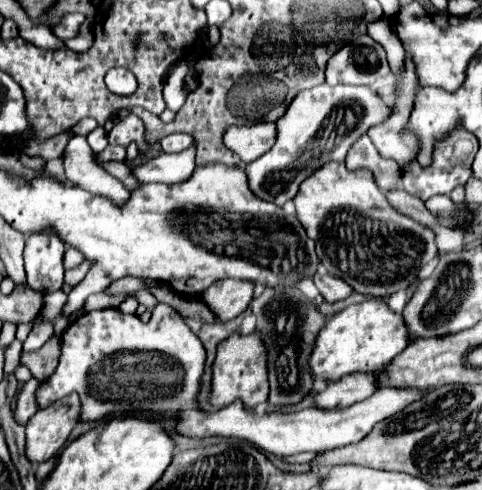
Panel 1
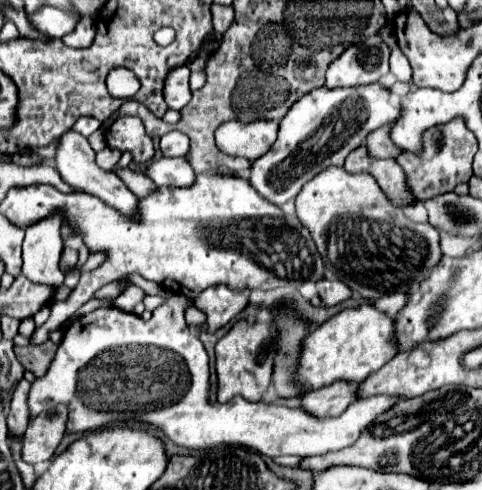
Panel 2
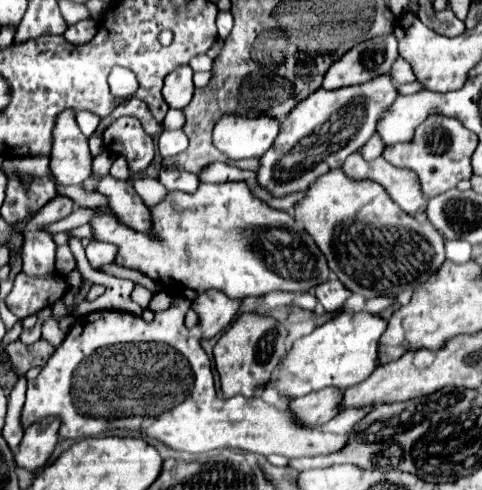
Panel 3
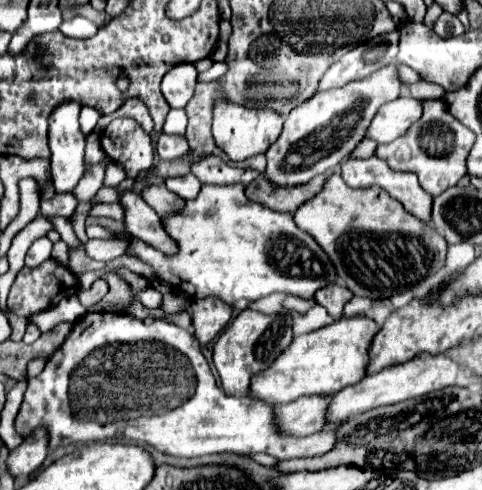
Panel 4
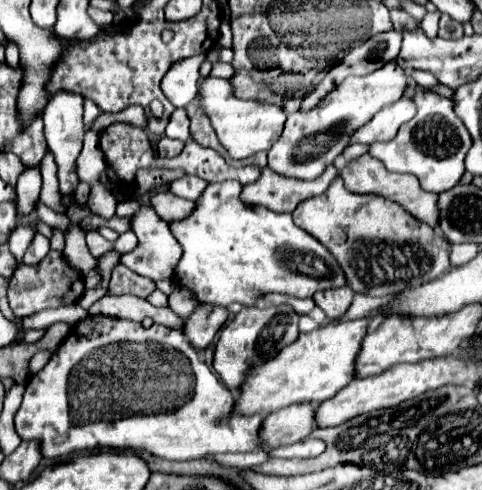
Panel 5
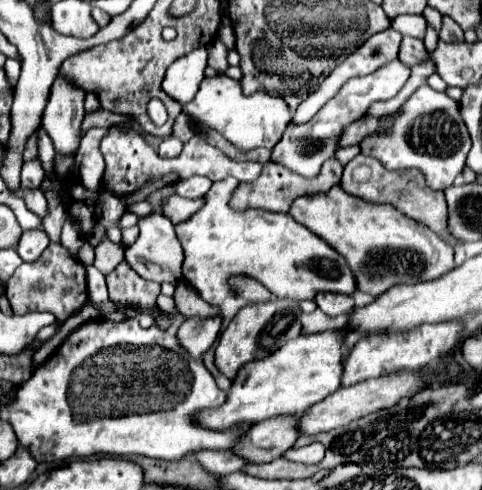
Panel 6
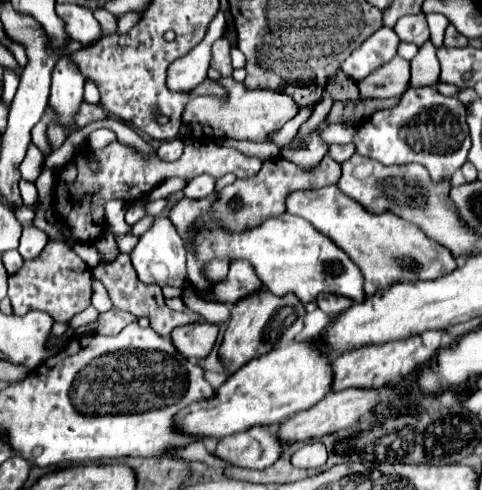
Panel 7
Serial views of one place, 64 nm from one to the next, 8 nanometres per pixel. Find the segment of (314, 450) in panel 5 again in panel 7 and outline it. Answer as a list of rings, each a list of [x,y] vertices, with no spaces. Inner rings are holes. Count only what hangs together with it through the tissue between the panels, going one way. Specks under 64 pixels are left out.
[[[314,442],[312,446],[302,446],[302,448],[296,452],[292,464],[294,464],[296,468],[320,468],[320,466],[326,462],[326,458],[328,458],[328,454],[326,454],[324,444]]]

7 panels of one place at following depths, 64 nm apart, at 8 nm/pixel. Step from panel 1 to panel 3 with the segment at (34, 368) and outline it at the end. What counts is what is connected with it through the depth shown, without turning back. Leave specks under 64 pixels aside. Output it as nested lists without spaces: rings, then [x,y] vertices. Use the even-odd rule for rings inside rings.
[[[40,338],[32,346],[22,344],[20,340],[4,346],[4,354],[8,356],[16,376],[24,376],[32,366],[44,366],[52,356],[52,352],[54,352],[54,346],[44,338]]]

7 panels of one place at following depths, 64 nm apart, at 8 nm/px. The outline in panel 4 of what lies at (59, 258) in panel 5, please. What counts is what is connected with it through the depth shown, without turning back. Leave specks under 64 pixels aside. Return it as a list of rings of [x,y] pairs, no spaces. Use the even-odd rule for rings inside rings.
[[[54,258],[46,260],[42,266],[38,268],[28,268],[24,266],[16,280],[14,280],[14,290],[10,290],[8,294],[8,310],[14,312],[16,316],[32,316],[48,306],[56,306],[64,296],[72,296],[78,290],[78,278],[62,264],[58,264]]]

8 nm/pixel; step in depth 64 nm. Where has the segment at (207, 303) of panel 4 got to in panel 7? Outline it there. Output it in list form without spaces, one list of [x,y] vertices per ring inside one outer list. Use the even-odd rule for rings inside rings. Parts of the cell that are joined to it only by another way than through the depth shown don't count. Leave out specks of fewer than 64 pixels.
[[[202,322],[202,324],[188,324],[188,326],[178,326],[170,338],[176,350],[184,358],[196,358],[202,360],[210,354],[214,342],[218,336],[218,326]]]

